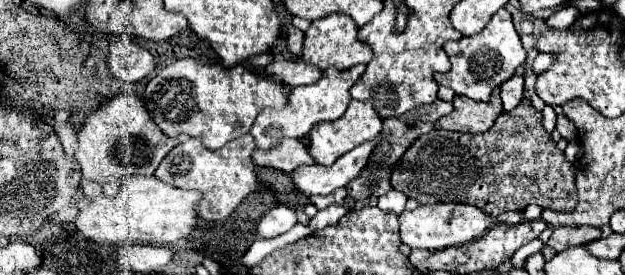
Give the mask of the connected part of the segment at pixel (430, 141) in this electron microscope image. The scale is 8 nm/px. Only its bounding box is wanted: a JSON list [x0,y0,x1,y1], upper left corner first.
[391,101,577,217]

